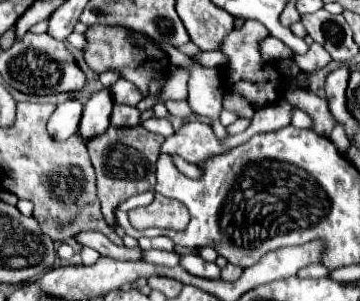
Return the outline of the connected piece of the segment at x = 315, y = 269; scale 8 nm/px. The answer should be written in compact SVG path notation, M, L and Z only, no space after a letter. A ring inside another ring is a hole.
M311 264L311 266L305 266L297 272L299 278L319 278L319 276L327 276L329 272L321 266L321 264Z

